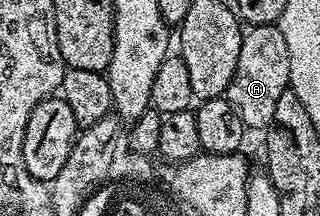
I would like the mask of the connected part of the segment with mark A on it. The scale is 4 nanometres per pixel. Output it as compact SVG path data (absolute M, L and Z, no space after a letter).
M280 26L249 27L242 37L239 61L223 98L239 113L245 128L268 128L275 117L279 96L289 90L290 73L291 57L287 57L287 41L283 41Z

